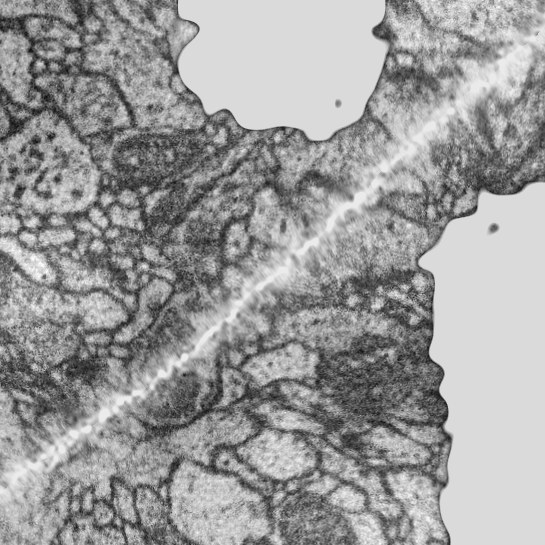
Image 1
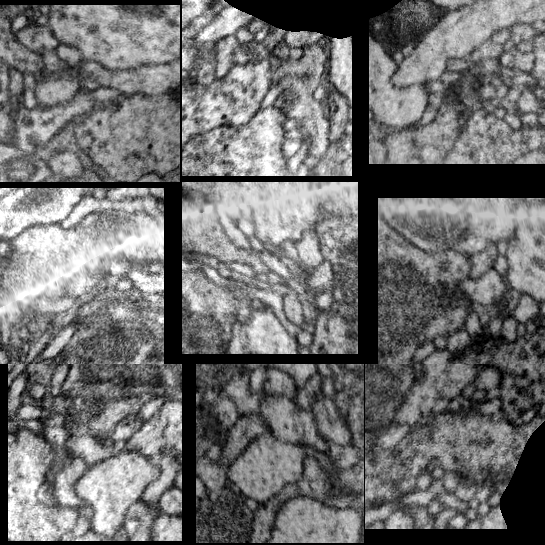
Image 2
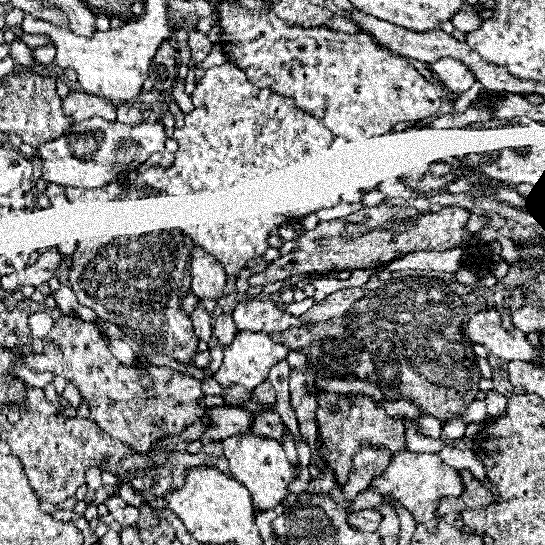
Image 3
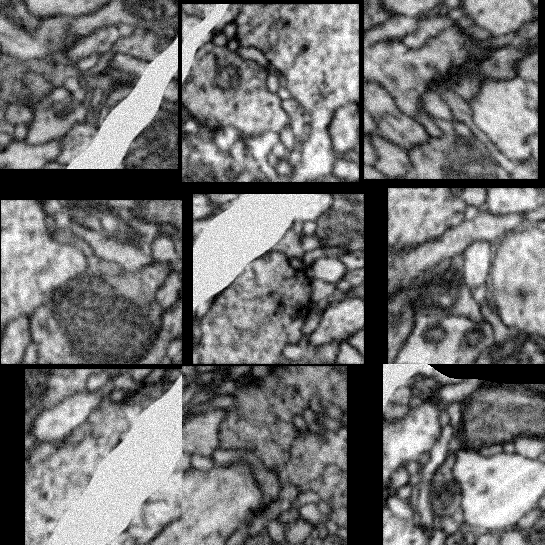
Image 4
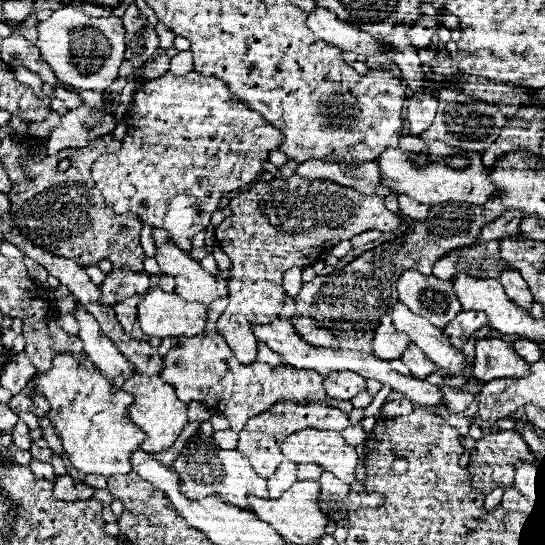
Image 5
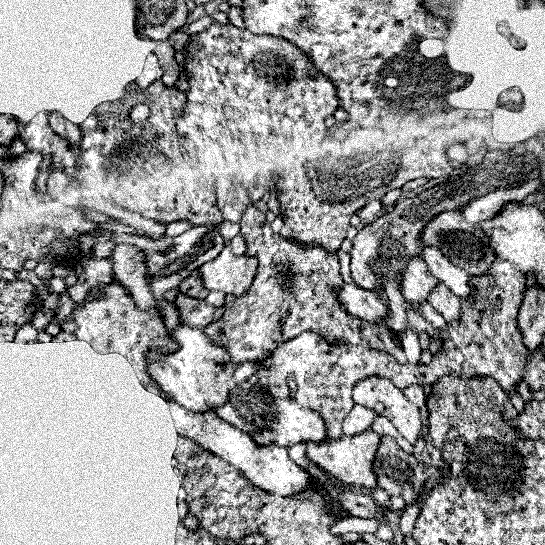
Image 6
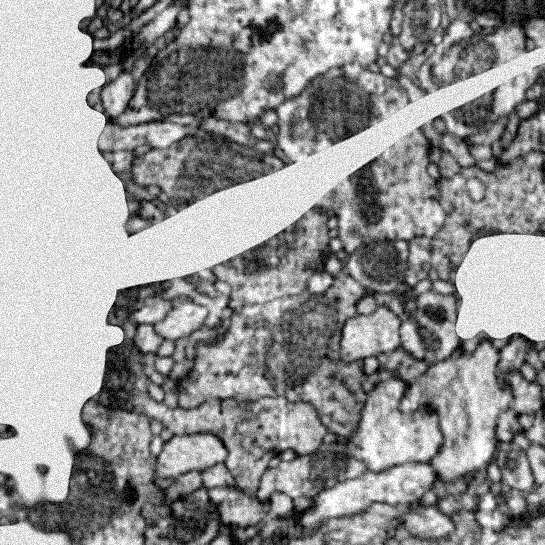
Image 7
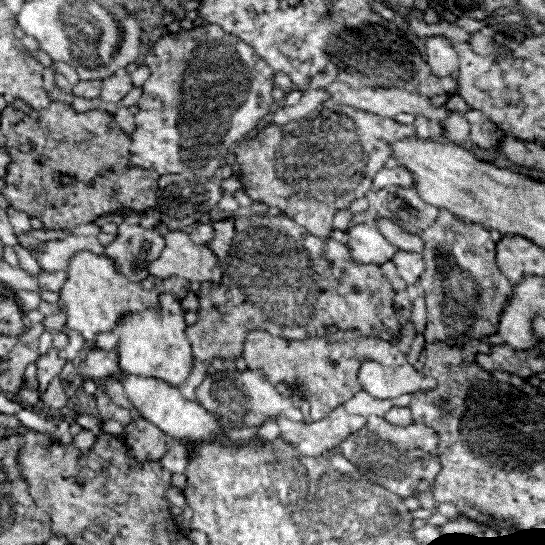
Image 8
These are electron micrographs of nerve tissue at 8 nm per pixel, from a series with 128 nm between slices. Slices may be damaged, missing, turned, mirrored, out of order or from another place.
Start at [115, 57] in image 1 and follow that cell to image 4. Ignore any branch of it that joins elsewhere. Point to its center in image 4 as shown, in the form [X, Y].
[518, 540]

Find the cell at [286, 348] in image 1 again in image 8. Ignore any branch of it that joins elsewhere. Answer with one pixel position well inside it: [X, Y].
[182, 258]

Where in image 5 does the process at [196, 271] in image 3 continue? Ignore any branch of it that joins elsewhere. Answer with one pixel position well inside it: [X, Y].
[190, 279]

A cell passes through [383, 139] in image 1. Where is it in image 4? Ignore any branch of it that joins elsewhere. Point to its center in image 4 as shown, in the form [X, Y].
[313, 23]

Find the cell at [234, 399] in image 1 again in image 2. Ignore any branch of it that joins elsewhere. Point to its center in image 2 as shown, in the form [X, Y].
[325, 412]

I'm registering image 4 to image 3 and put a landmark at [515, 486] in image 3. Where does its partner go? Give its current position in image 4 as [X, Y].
[267, 337]

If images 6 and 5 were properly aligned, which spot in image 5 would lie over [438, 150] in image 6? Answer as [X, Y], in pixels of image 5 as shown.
[381, 196]

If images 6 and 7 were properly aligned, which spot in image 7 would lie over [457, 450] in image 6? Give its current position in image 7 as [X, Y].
[117, 486]

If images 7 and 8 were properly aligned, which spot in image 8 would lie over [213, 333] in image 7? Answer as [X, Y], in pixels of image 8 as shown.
[363, 268]

